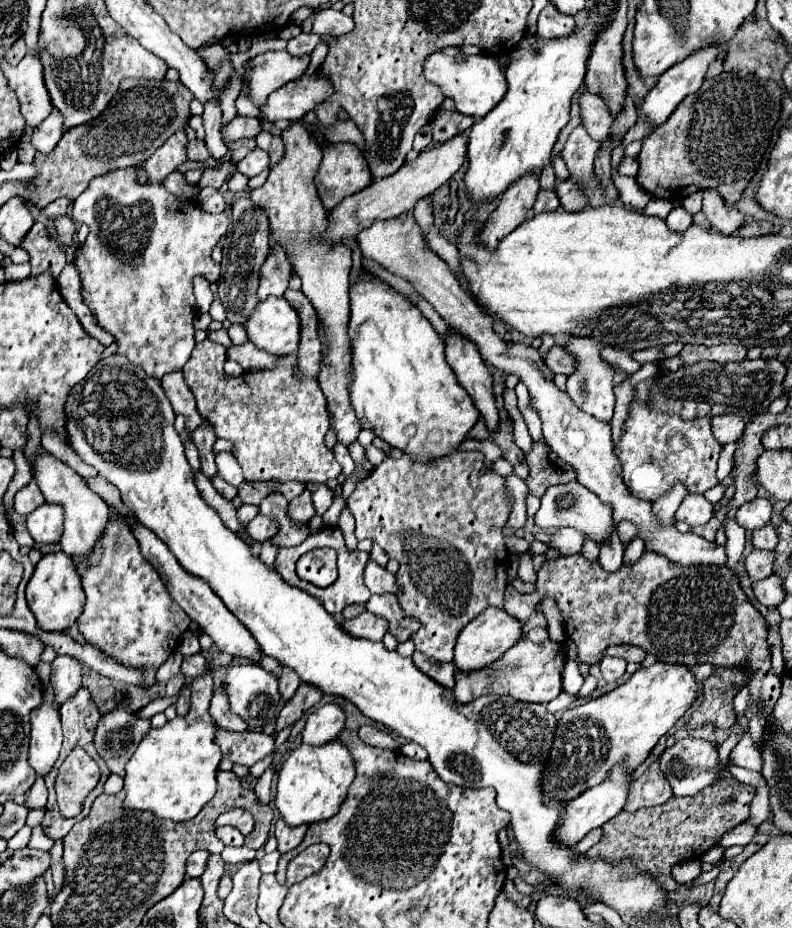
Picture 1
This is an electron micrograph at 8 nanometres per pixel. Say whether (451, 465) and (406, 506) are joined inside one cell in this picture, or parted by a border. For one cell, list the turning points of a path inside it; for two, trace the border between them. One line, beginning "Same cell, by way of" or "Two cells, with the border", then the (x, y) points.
Same cell, by way of (439, 485)

